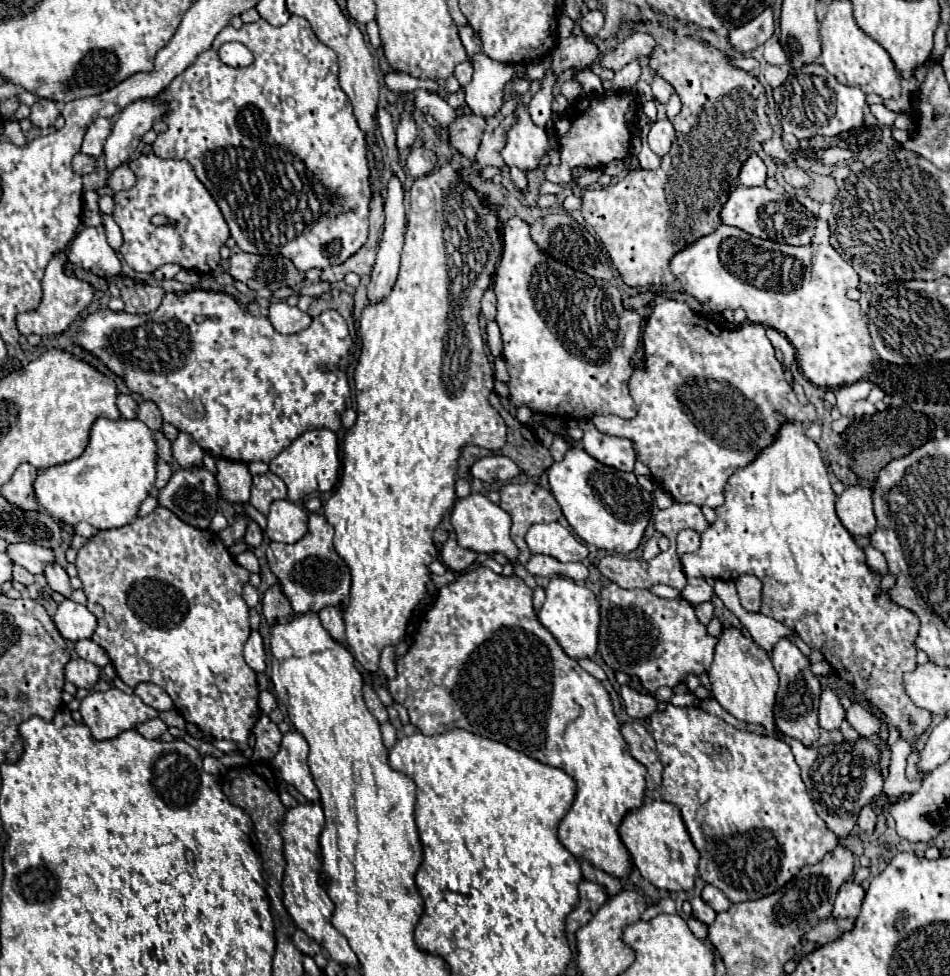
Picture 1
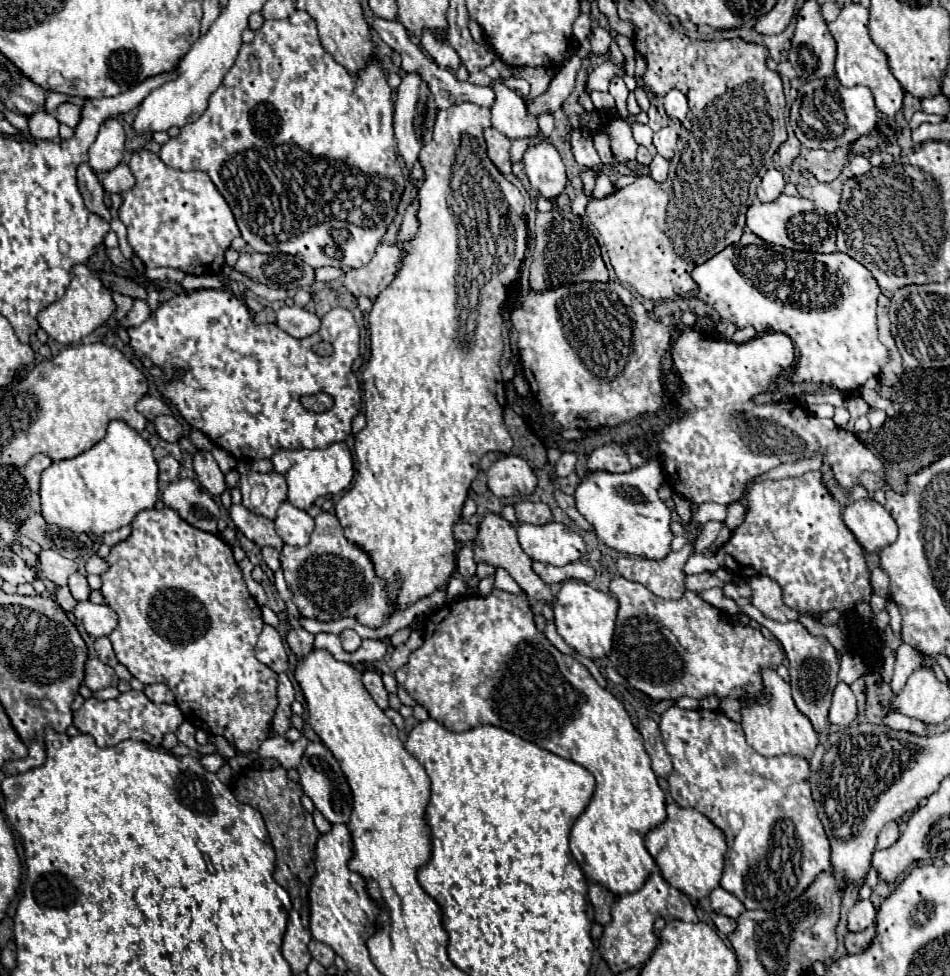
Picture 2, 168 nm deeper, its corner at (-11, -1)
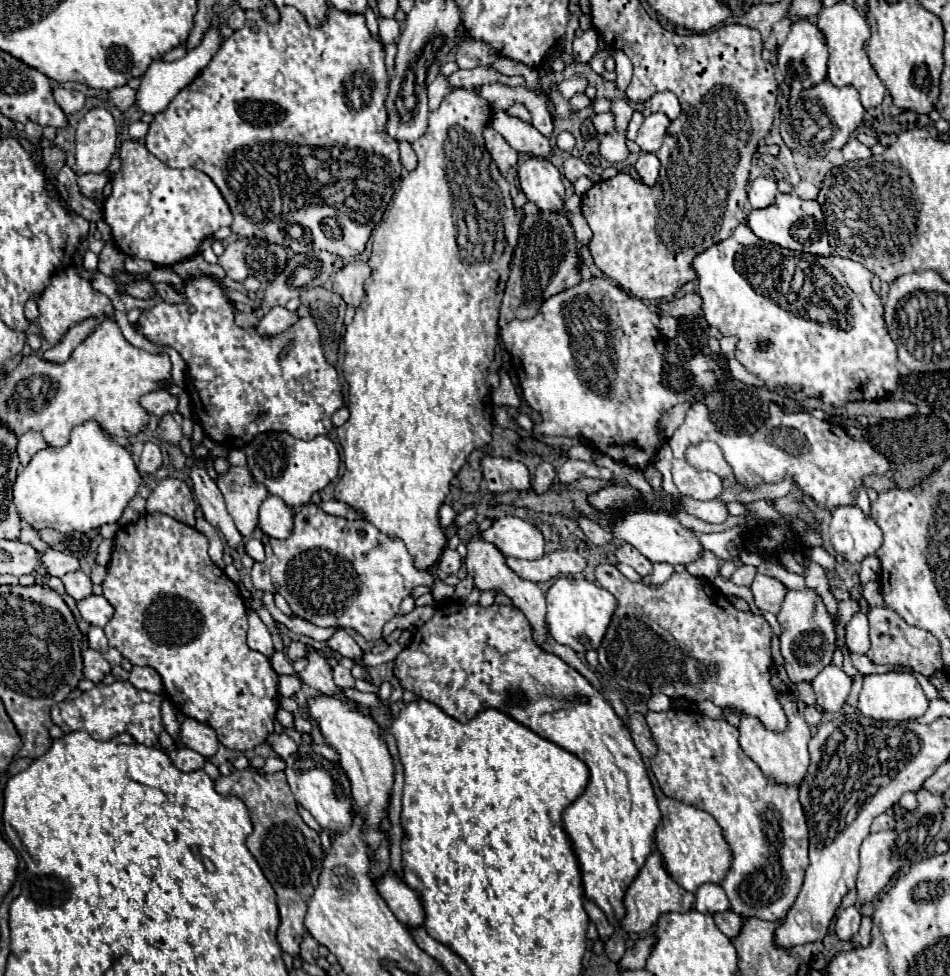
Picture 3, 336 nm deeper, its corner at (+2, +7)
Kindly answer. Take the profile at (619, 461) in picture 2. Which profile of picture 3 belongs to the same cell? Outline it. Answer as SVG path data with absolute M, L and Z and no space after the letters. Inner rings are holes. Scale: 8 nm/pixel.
M566 460L564 466L558 470L558 482L560 482L560 484L570 484L570 482L580 480L580 478L584 478L584 476L610 480L614 474L612 474L612 470L598 468L598 466L592 466L592 464L588 464L588 462L582 462L582 460Z

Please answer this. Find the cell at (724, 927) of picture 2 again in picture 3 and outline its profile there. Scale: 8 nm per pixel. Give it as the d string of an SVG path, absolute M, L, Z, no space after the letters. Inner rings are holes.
M726 910L726 912L716 914L716 916L714 916L714 922L716 922L716 926L718 926L730 940L734 940L734 938L738 936L740 928L742 928L742 918L740 918L736 912L732 912L732 910Z

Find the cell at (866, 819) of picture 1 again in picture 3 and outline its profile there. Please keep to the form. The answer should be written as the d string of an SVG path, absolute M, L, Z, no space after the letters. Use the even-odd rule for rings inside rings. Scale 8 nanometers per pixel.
M880 814L880 816L876 816L874 822L872 822L872 832L890 830L890 828L894 828L894 824L896 824L896 820L894 820L890 814Z

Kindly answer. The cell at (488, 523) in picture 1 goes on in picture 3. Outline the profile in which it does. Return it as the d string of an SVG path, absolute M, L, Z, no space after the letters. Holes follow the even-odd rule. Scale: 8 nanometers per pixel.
M474 536L470 542L468 542L468 556L464 560L466 568L468 568L468 574L474 578L474 586L484 592L484 590L494 590L496 594L504 594L512 600L512 606L518 608L530 622L532 630L534 630L534 642L544 648L550 634L548 634L548 628L546 628L546 598L544 598L544 592L538 588L538 584L534 582L528 582L528 580L522 580L518 578L504 562L504 554L494 548L490 542L484 542L480 536Z

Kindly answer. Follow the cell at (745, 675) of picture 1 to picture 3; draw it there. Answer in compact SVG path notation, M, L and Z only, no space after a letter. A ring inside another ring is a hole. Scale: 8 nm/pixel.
M780 694L780 702L784 704L786 716L788 716L788 728L786 732L770 732L762 726L762 722L754 716L742 716L740 720L740 746L742 750L758 764L758 768L762 770L762 774L772 780L774 784L786 784L786 786L800 786L800 782L806 776L808 764L810 764L810 754L808 754L808 742L812 738L812 732L802 716L804 712L804 704L790 694L790 698L784 694Z

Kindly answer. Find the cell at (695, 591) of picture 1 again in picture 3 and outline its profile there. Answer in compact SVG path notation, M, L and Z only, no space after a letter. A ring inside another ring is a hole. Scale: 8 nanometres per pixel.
M740 566L740 570L736 570L730 580L732 580L734 584L750 586L752 580L754 580L754 576L756 576L756 568L754 568L754 566Z

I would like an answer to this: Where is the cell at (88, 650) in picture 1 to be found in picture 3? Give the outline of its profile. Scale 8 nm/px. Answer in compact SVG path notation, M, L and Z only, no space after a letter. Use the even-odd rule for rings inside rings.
M92 626L92 628L88 630L88 640L90 640L90 648L94 648L94 650L98 650L98 652L102 652L102 654L108 650L108 640L106 640L102 628Z

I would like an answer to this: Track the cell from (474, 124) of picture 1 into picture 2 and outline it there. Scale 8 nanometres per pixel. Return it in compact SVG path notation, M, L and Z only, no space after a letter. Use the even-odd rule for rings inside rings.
M485 128L485 144L487 144L487 156L489 160L499 168L501 174L509 174L511 172L511 162L509 162L509 138L503 136L501 132L497 132L495 128Z

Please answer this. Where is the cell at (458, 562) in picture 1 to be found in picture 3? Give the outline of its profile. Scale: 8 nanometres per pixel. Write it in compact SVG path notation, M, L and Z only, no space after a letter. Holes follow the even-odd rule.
M444 548L440 560L438 560L438 568L444 572L444 574L456 574L462 566L462 560L458 556L456 550L450 550L450 548Z

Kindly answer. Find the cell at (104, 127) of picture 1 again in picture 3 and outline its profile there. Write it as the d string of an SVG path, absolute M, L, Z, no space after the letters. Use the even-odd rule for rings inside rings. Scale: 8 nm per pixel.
M92 108L76 130L76 174L104 172L116 152L116 124L106 108Z

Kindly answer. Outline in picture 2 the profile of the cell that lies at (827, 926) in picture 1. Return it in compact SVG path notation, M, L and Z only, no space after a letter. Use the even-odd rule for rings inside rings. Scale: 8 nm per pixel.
M869 926L863 932L847 932L847 936L845 936L847 952L849 954L863 952L869 946L869 942L873 940L873 936L875 936L875 926Z

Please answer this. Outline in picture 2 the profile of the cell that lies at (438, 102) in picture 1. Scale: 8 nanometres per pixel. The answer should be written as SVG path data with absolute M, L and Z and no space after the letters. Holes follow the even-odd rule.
M471 102L439 110L433 140L425 144L419 154L419 162L425 168L425 182L419 188L419 234L407 244L395 280L377 296L369 312L371 358L363 370L367 426L355 434L354 443L359 476L351 490L335 504L335 512L345 538L369 554L375 574L385 580L387 596L397 610L405 610L447 586L455 570L457 546L453 540L453 524L461 520L467 490L477 476L477 464L481 456L491 450L507 454L513 448L513 440L503 422L505 382L499 374L503 354L501 306L507 298L507 288L519 276L527 250L523 196L517 188L507 188L507 212L503 212L499 204L491 208L491 216L487 216L489 220L483 224L483 236L471 238L469 242L469 272L459 256L459 232L447 202L451 194L451 168L463 136L473 136L473 150L483 158L483 168L487 168L489 158L479 136L483 136L485 124L491 124L489 118L489 108Z

